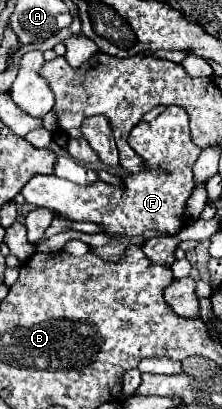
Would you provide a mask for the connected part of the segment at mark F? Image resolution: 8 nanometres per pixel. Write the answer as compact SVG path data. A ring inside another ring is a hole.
M167 106L155 120L139 122L129 134L133 150L143 158L147 172L129 174L123 178L125 190L119 190L111 184L97 182L95 186L79 186L63 178L35 176L31 178L21 194L29 204L49 208L55 214L63 214L77 222L97 222L103 224L107 234L119 238L109 246L91 248L103 260L119 260L123 250L131 244L143 244L141 234L145 230L161 230L167 234L177 234L183 228L183 210L185 202L193 192L193 164L199 156L199 148L189 138L189 116L179 106Z

